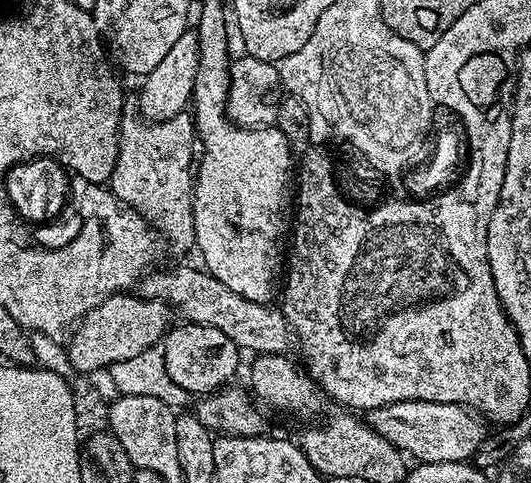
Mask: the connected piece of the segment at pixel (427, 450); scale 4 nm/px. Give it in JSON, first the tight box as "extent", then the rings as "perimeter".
{"extent":[367,399,487,463],"perimeter":[[[418,399],[389,403],[368,412],[367,425],[417,463],[463,463],[472,460],[487,438],[486,420],[458,403]]]}

